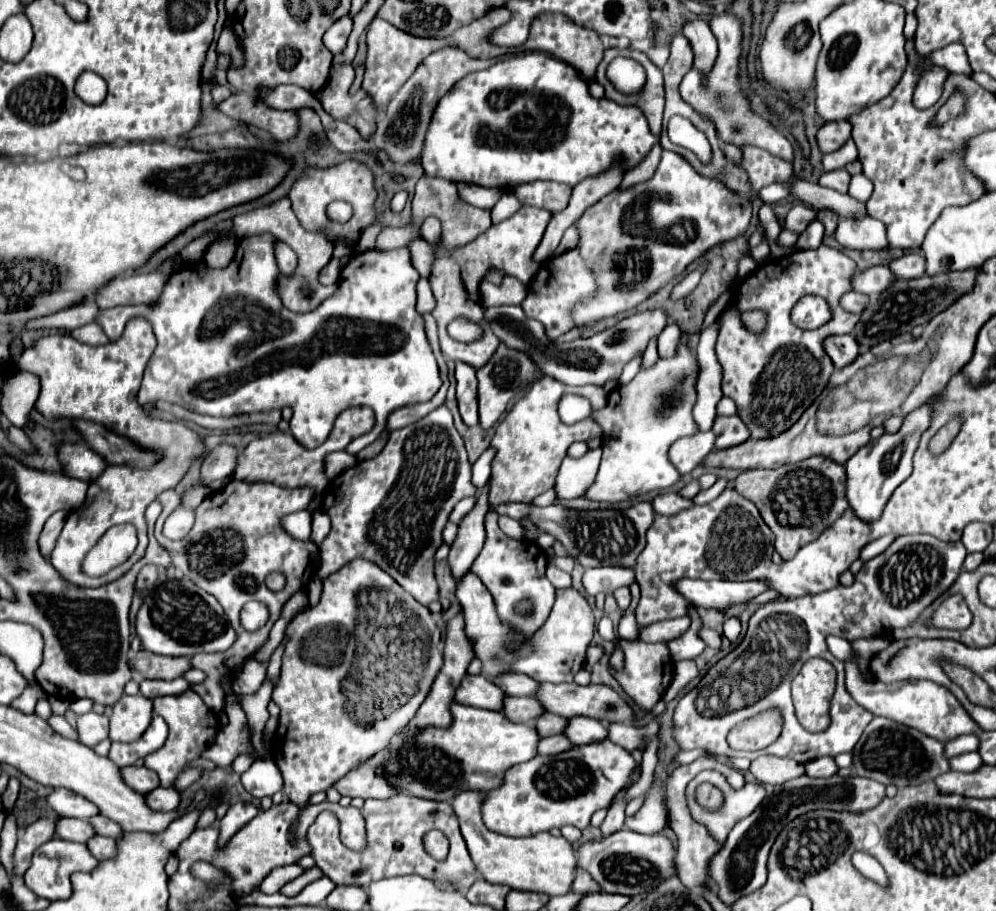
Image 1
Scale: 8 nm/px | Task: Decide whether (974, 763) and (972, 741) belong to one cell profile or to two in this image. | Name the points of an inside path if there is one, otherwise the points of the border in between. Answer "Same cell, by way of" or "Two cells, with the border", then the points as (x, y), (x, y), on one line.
Two cells, with the border (949, 759), (954, 757), (962, 757), (962, 755), (968, 753), (979, 752)

